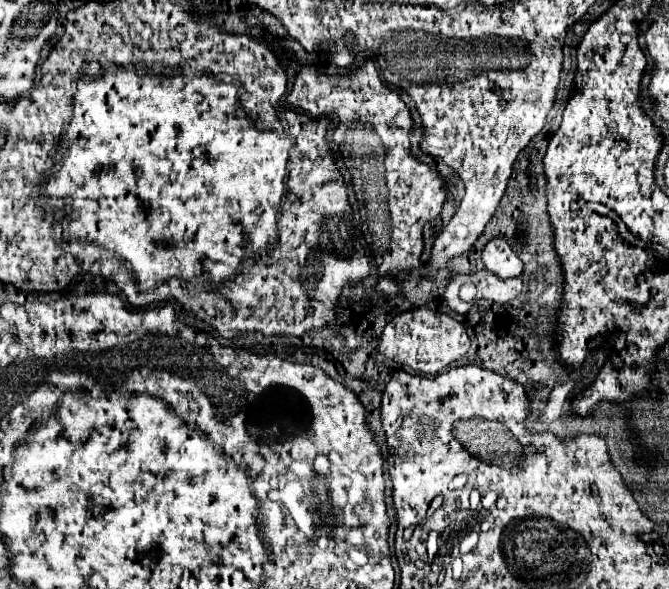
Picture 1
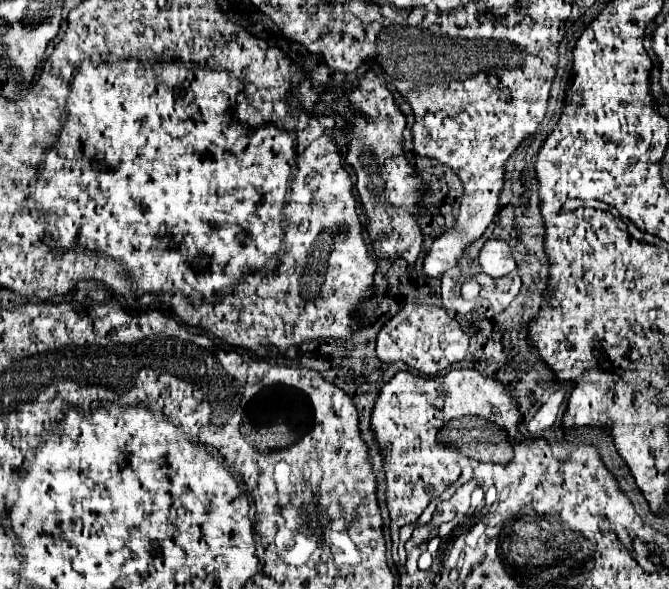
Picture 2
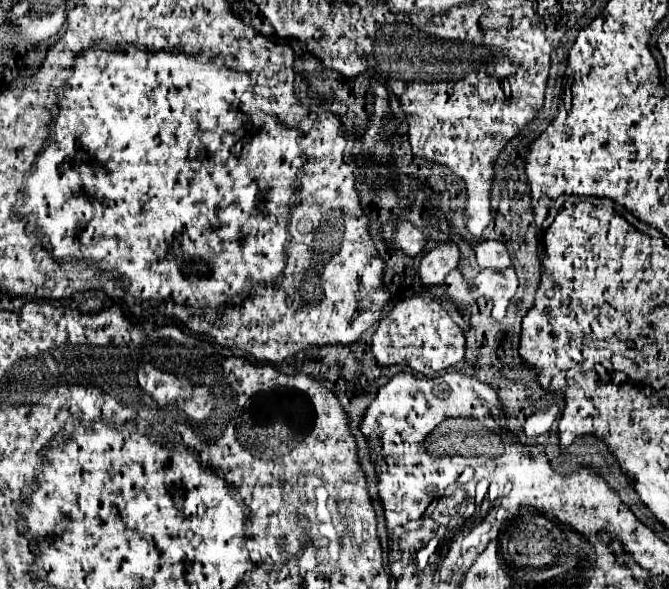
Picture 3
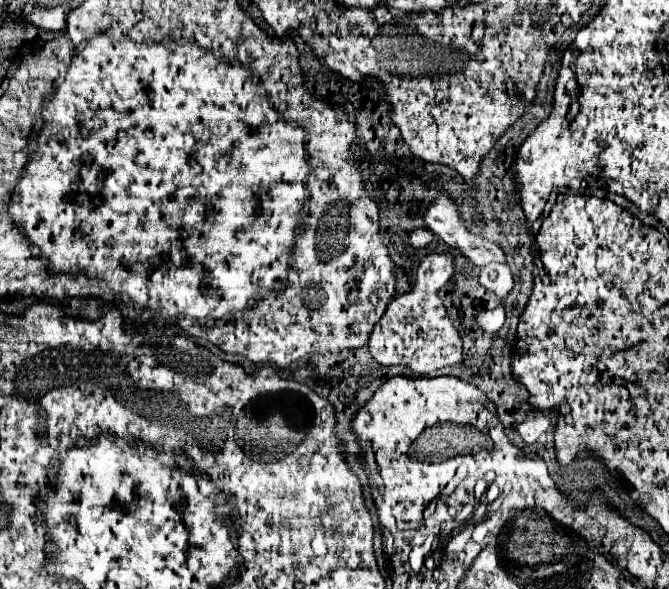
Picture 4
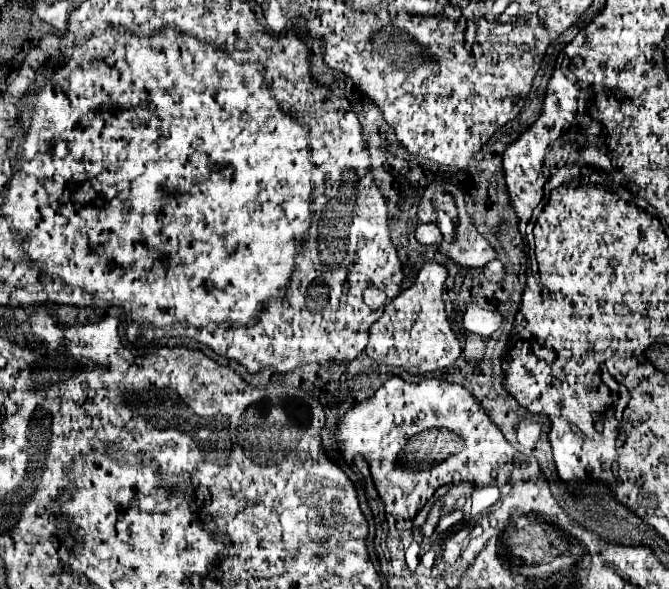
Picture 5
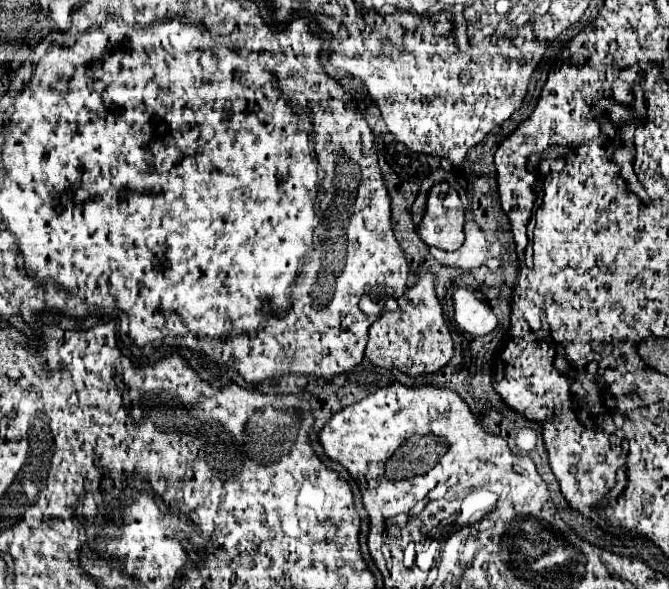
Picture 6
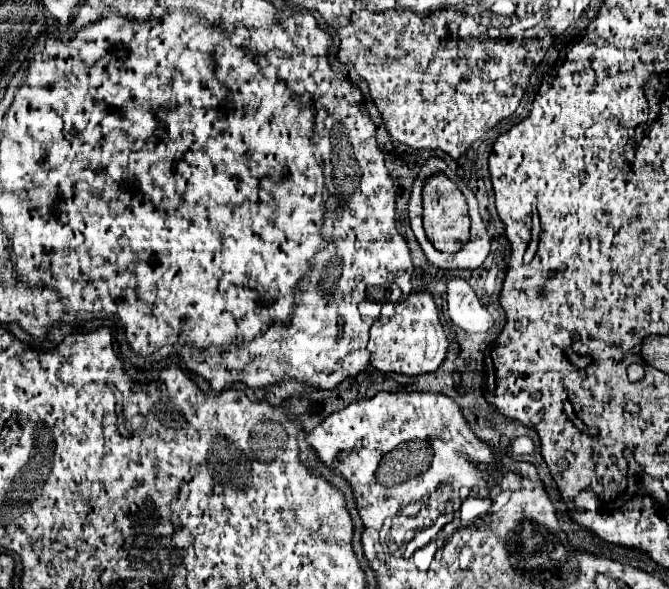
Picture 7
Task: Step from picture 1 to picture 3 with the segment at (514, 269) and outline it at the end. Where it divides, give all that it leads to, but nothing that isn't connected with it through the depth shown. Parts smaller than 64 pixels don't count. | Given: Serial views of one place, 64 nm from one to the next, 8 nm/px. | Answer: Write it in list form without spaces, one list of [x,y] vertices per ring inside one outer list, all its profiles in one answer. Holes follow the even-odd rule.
[[[484,240],[484,242],[476,242],[472,246],[478,266],[480,268],[496,268],[496,270],[504,270],[510,266],[510,256],[508,250],[502,242],[498,240]]]

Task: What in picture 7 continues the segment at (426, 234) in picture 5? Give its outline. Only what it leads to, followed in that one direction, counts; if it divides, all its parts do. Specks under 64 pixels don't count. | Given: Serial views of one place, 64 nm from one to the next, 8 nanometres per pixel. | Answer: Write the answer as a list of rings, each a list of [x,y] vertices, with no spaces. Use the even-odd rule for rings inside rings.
[[[442,172],[426,178],[423,187],[423,227],[428,240],[440,252],[458,252],[470,238],[470,216],[466,208],[466,200],[458,186]]]

